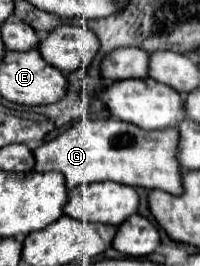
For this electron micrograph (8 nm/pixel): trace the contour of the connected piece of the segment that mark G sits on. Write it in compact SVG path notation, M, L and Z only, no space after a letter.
M84 117L52 141L46 141L38 149L34 149L34 171L60 171L66 179L68 189L82 183L88 185L96 181L114 181L122 185L162 189L170 195L180 195L182 177L176 149L178 129L170 127L170 131L146 131L118 119Z

